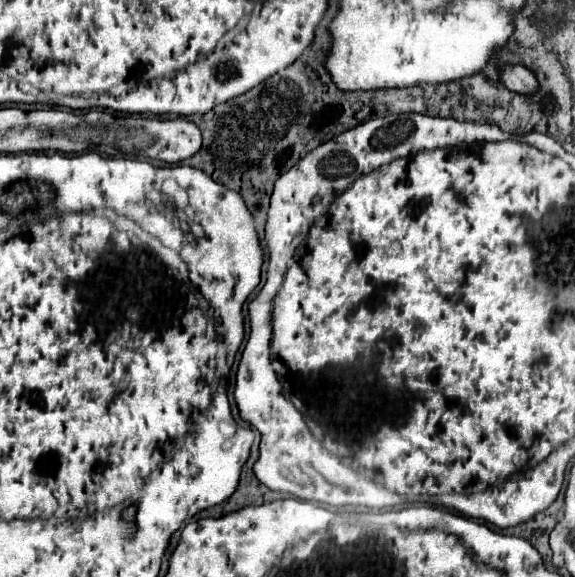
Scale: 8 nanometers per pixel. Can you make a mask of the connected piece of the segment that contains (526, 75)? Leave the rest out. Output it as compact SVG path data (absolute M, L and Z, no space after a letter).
M506 66L502 72L502 82L508 90L518 92L518 94L534 94L538 90L536 76L526 70L524 66Z

